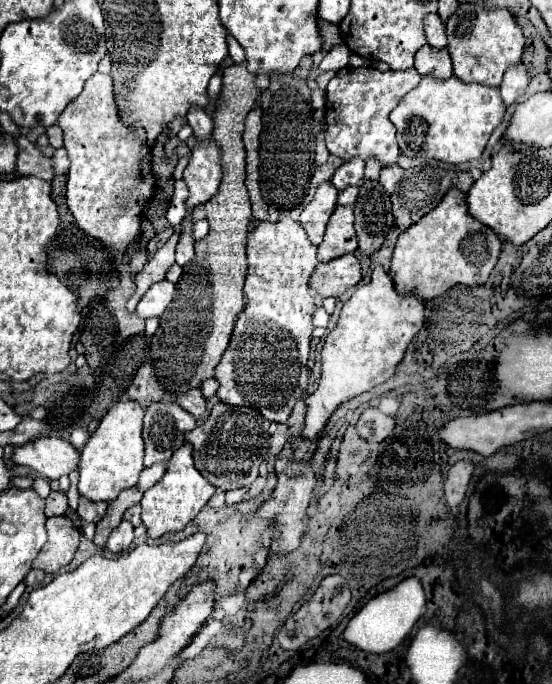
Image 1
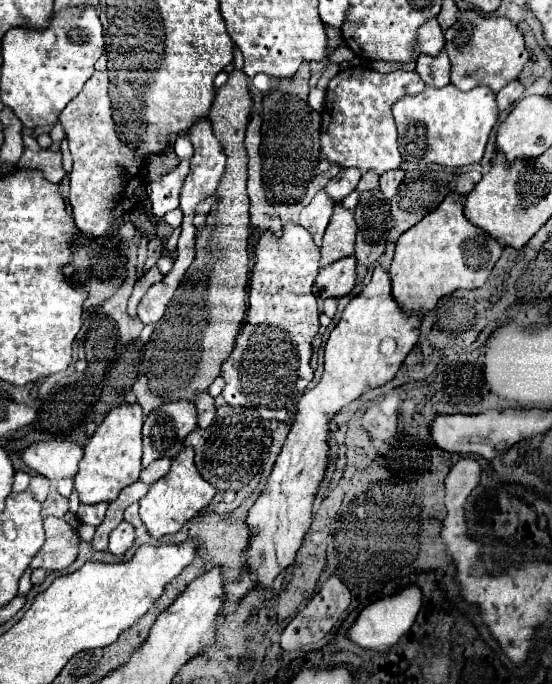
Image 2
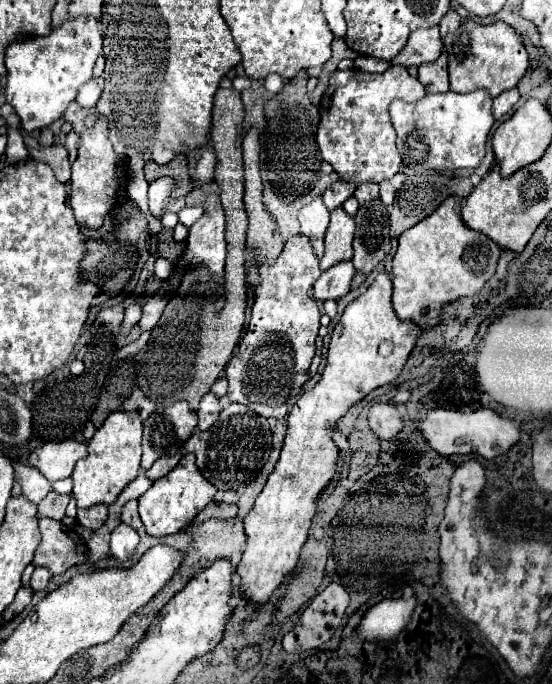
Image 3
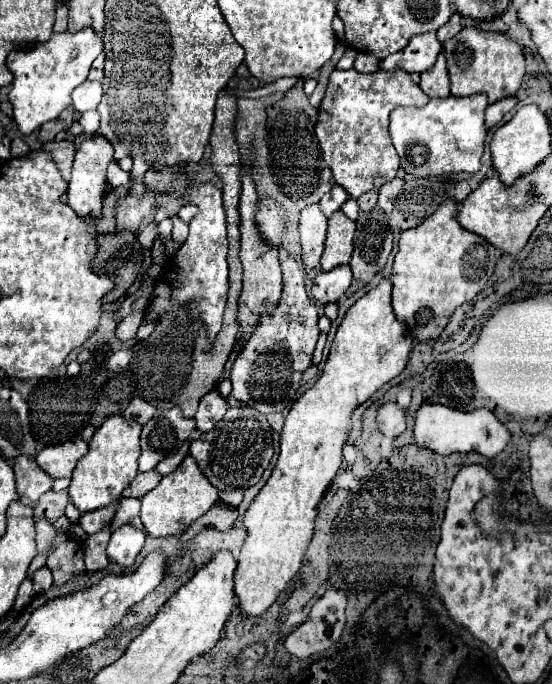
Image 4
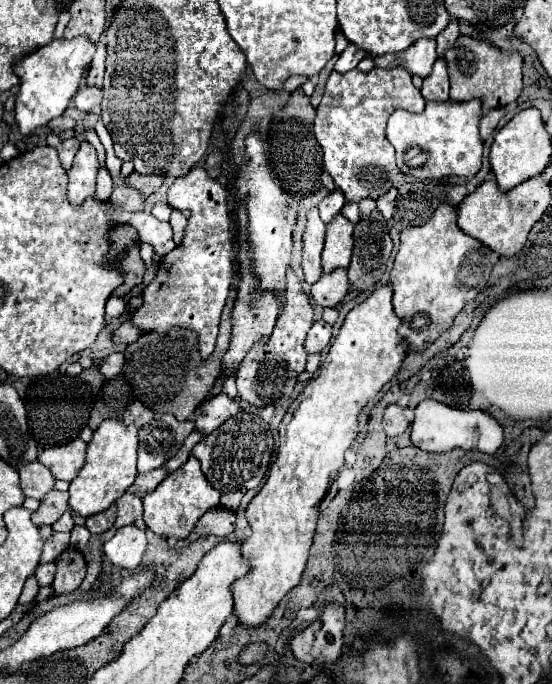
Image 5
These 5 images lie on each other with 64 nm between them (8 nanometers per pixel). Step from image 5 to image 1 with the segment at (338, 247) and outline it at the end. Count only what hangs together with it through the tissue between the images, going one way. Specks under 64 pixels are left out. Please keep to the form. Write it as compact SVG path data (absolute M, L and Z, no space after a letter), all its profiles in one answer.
M338 204L326 226L324 240L318 246L318 260L330 262L344 254L356 252L356 248L358 248L358 242L354 232L354 212L352 208L344 208Z

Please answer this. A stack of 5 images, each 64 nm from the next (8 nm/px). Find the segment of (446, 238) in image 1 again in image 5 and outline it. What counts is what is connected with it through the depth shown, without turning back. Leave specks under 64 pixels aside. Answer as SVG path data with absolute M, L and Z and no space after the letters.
M442 204L436 208L432 214L432 220L418 228L406 228L400 236L400 250L396 254L392 272L390 272L390 282L394 290L394 312L402 320L398 334L408 342L408 348L412 352L422 352L426 350L442 332L446 332L456 314L464 308L466 302L476 298L482 288L488 282L488 276L492 272L492 262L496 262L496 254L480 244L474 238L468 238L456 224L456 208Z

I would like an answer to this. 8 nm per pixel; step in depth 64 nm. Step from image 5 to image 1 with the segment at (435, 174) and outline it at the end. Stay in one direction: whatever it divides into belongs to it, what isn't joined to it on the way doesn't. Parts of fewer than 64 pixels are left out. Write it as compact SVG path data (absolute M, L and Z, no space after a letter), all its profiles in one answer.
M454 76L448 80L422 78L420 86L408 92L392 110L390 120L398 130L398 144L404 156L462 164L482 156L492 130L502 122L504 110L498 88L460 84Z

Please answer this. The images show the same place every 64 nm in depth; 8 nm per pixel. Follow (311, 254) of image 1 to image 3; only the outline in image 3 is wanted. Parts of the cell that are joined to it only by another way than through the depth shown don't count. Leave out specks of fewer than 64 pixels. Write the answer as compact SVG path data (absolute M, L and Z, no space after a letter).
M290 236L272 266L264 264L262 282L256 290L252 316L240 340L238 352L226 366L228 398L248 404L264 418L286 418L300 398L300 388L310 378L308 368L316 354L320 310L310 296L312 284L322 274L304 236Z

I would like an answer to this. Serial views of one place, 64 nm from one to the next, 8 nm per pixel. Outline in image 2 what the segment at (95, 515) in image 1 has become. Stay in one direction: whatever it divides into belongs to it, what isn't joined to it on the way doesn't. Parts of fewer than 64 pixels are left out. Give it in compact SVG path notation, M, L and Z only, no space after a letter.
M80 504L80 508L78 508L78 518L80 518L80 522L90 524L90 526L100 526L102 520L104 520L104 514L106 514L106 506L108 506L108 504L96 504L96 506Z

